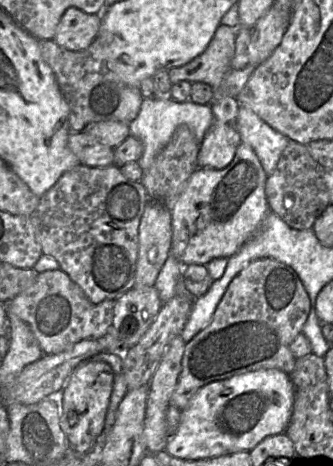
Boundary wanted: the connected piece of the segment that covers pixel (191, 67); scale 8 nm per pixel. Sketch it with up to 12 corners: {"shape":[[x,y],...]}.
{"shape":[[220,24],[207,48],[168,71],[173,84],[217,88],[235,53],[236,29]]}

